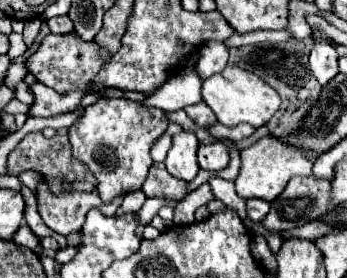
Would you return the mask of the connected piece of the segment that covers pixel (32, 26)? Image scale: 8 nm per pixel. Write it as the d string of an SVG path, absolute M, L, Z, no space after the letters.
M36 17L36 19L24 21L24 23L26 23L26 27L24 27L24 43L26 43L26 45L32 45L32 43L34 43L34 37L36 37L38 31L40 31L42 21Z

